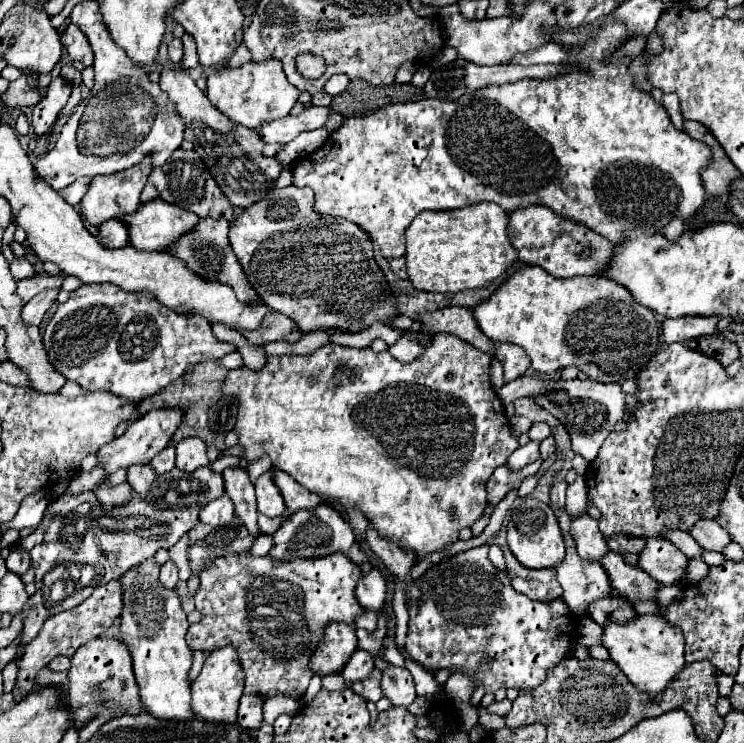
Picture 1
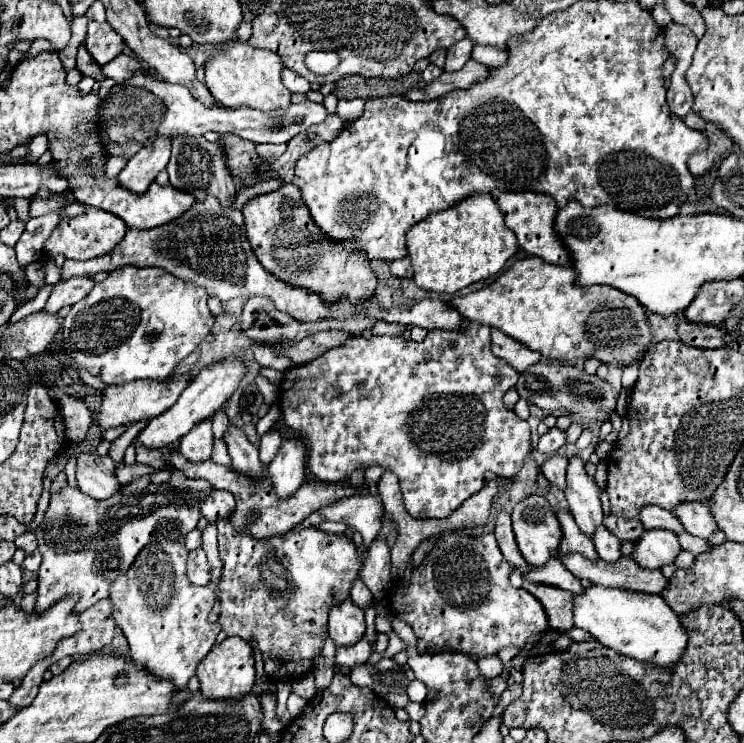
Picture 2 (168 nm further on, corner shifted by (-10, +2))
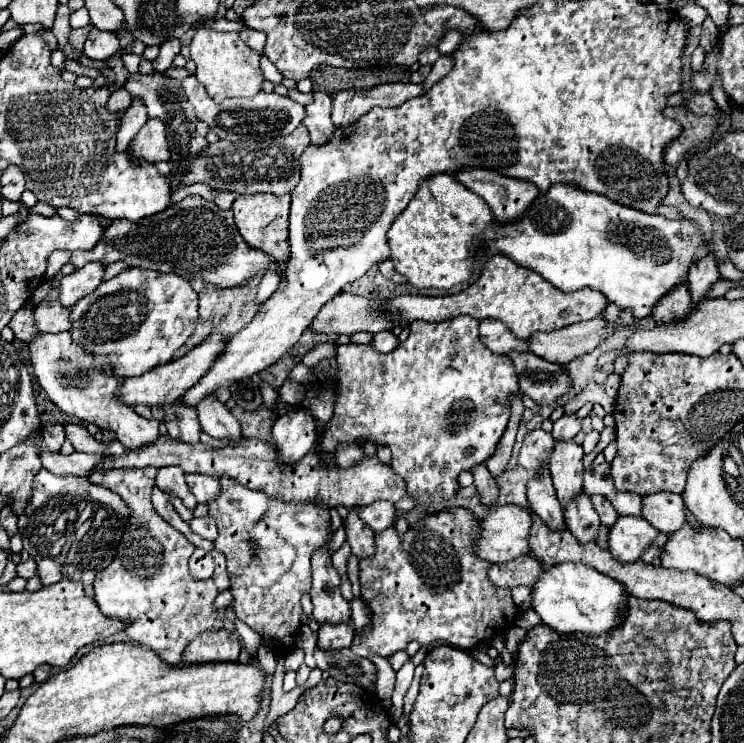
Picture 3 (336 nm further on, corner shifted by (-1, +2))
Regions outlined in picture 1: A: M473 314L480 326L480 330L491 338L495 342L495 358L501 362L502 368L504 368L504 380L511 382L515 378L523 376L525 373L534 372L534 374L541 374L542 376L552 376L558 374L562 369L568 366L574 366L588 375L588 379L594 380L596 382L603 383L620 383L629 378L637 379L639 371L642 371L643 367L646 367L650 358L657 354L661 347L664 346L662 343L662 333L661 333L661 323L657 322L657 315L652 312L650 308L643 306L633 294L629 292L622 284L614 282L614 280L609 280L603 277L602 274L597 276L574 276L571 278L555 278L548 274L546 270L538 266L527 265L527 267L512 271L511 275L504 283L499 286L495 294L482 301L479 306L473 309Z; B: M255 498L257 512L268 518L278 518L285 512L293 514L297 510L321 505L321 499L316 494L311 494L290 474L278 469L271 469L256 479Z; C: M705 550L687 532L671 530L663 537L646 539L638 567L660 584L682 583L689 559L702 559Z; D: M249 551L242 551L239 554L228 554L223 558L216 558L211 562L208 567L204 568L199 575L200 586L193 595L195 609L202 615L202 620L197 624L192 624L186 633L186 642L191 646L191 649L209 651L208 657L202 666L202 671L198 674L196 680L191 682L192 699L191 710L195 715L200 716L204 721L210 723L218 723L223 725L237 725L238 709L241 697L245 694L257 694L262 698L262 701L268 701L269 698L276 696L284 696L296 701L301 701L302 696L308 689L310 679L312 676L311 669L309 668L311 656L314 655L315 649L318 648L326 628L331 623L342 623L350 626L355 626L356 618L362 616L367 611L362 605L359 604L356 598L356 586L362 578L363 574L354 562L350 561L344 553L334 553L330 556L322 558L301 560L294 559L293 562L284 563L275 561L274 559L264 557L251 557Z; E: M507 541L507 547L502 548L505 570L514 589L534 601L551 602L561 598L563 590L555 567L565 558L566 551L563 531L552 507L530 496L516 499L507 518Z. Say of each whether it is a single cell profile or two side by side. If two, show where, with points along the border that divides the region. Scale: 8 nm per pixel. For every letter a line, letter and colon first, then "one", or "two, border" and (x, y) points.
A: two, border (495, 343), (497, 341), (514, 343), (520, 347), (529, 359), (531, 369)
B: two, border (270, 472), (271, 480), (279, 492), (287, 511)
C: two, border (662, 537), (669, 539), (689, 558)
D: two, border (209, 653), (225, 645), (233, 647), (244, 673), (245, 692)
E: two, border (506, 547), (526, 567), (535, 569), (554, 568)

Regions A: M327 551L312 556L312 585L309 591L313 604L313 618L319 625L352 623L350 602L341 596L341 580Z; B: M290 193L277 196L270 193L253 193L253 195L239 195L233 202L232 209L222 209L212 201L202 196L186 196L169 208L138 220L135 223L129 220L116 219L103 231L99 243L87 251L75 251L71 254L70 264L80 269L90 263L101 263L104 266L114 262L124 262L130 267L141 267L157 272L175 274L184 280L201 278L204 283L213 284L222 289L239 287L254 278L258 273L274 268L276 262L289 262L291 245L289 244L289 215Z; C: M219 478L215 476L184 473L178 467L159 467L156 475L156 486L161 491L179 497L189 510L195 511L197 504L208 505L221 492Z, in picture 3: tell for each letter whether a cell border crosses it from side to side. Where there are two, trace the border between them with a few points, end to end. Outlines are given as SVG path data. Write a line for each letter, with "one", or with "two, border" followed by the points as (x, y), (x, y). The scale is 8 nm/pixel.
A: one
B: two, border (232, 209), (233, 221), (240, 235), (251, 247), (259, 249), (274, 262)
C: two, border (185, 473), (184, 480), (186, 485), (198, 503)

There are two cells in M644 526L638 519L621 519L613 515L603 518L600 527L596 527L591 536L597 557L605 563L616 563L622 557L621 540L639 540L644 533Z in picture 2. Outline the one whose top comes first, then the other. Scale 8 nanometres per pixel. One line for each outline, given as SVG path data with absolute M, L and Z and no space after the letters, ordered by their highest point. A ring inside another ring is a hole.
M613 515L605 516L603 523L618 540L631 540L631 542L639 540L645 529L638 519L621 519Z
M604 523L600 527L596 527L594 534L591 536L597 557L605 561L605 563L616 563L616 560L622 557L621 540L618 540L608 528L604 527Z

